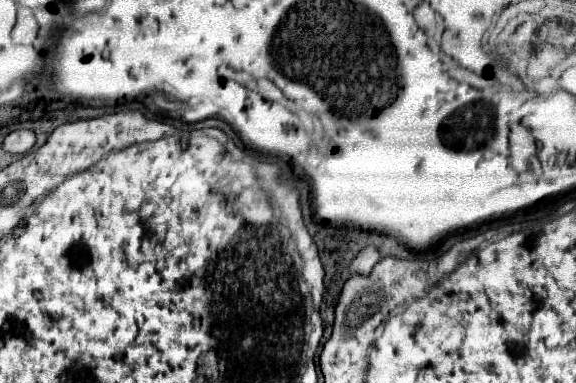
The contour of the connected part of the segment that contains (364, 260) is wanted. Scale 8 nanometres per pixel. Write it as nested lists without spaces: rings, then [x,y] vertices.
[[[365,247],[363,251],[359,251],[359,255],[349,263],[349,271],[351,273],[359,273],[359,275],[369,275],[373,265],[379,261],[379,253],[375,247]]]

